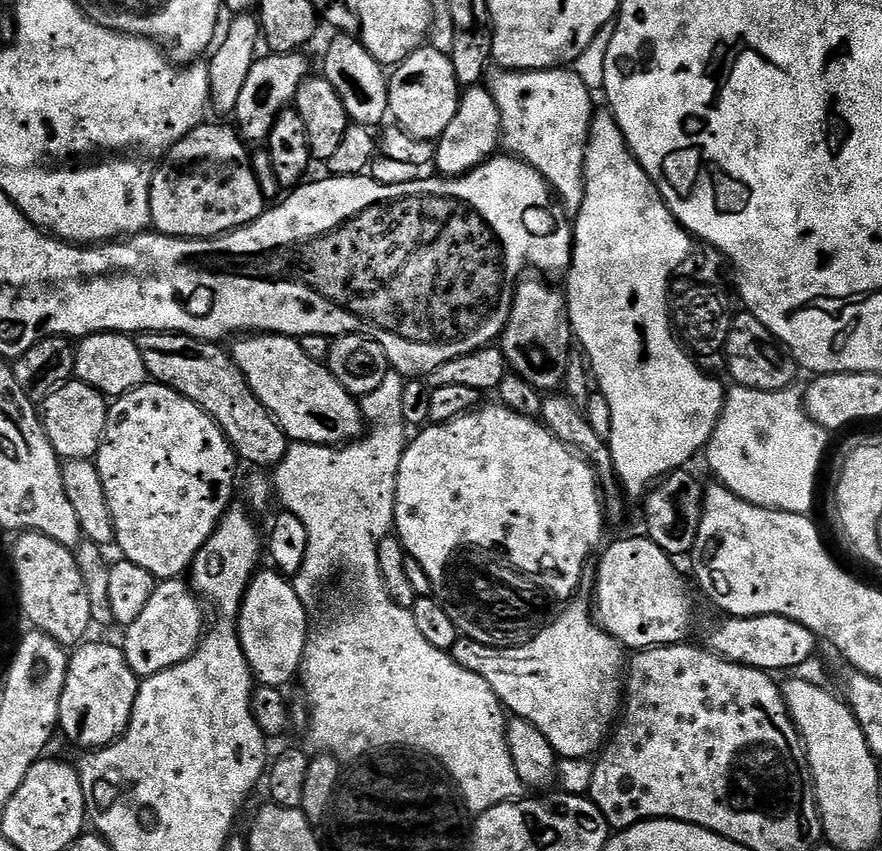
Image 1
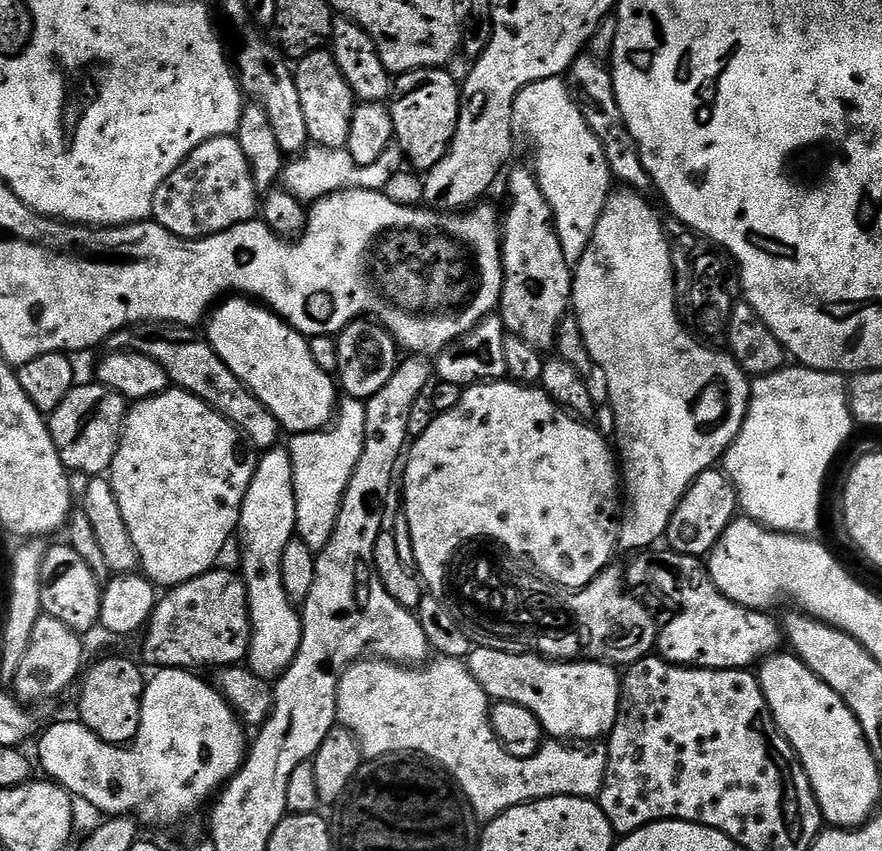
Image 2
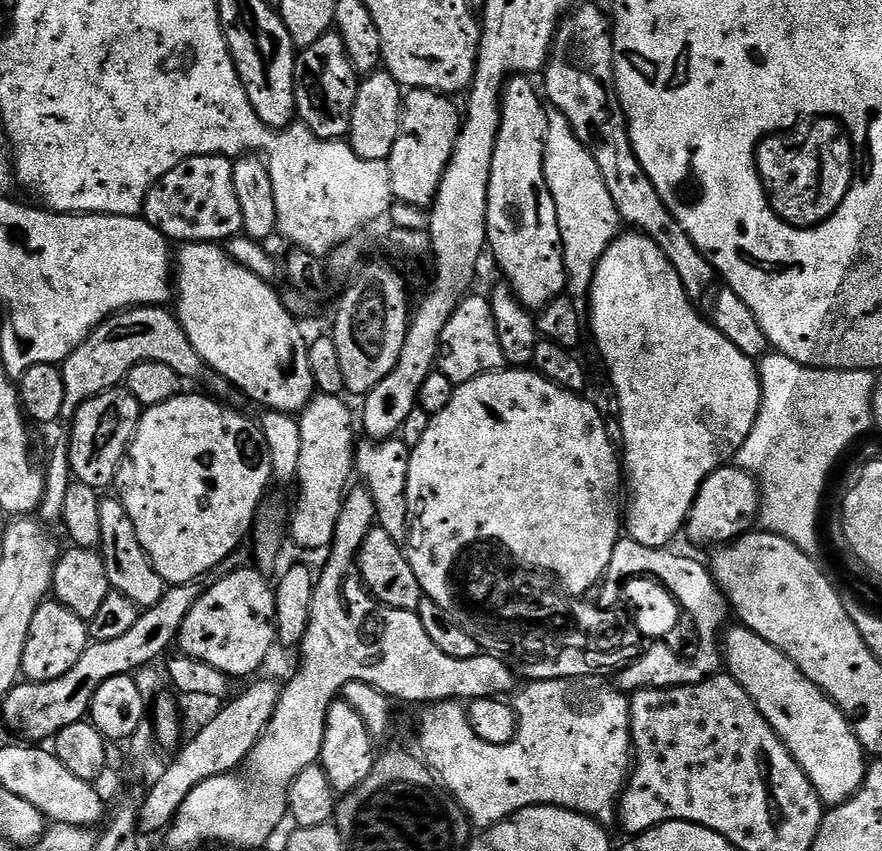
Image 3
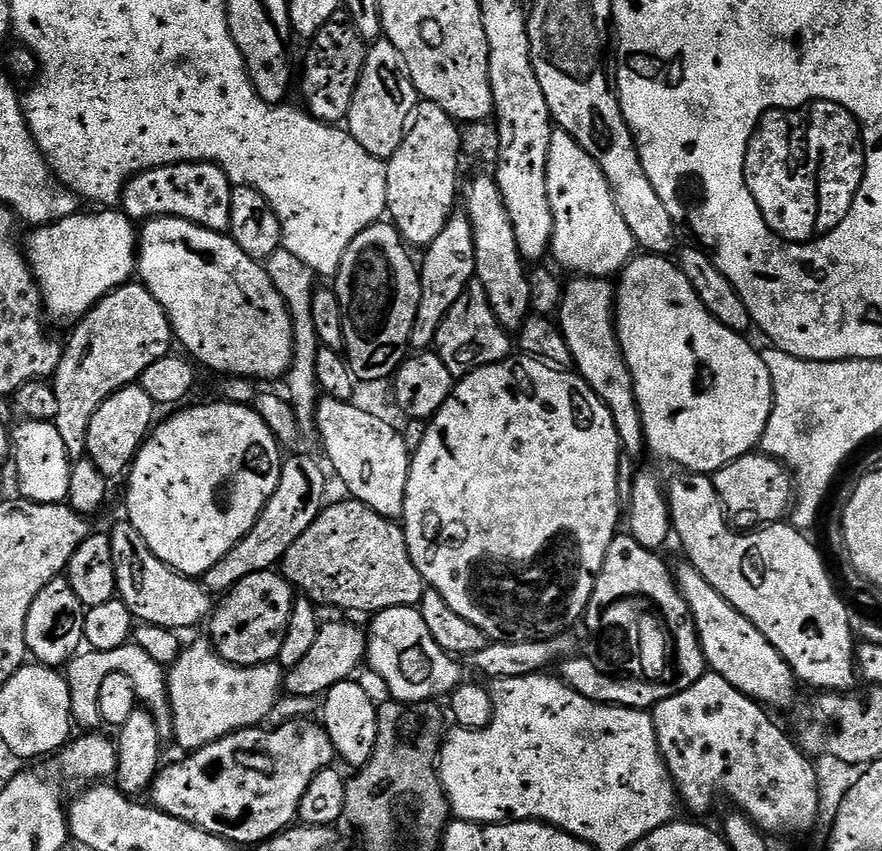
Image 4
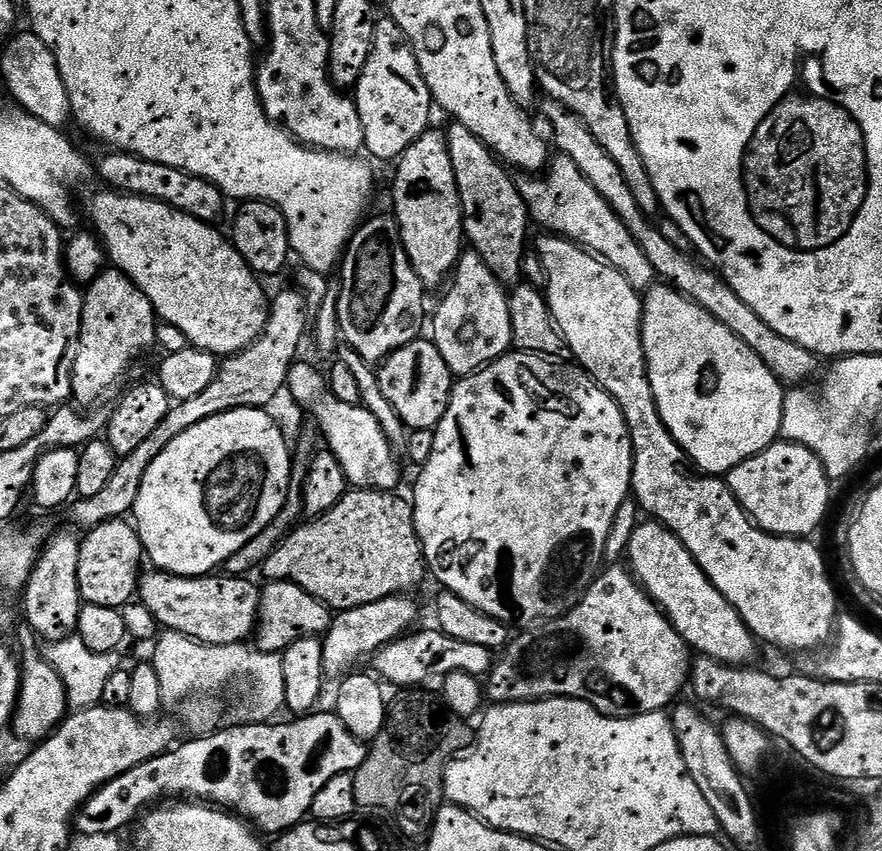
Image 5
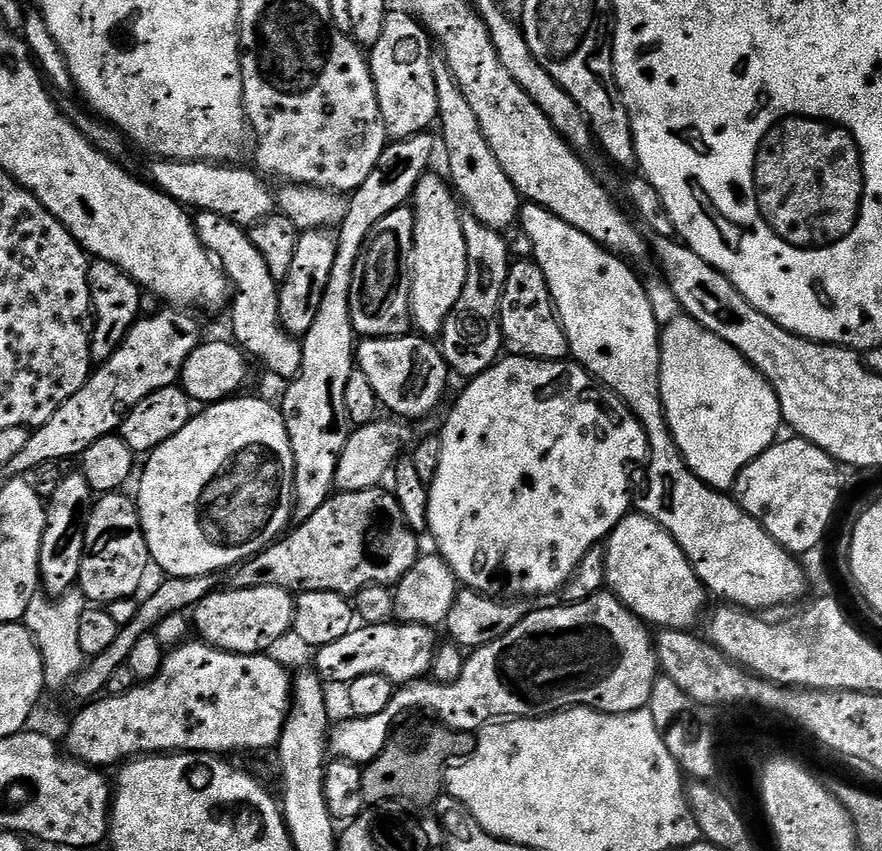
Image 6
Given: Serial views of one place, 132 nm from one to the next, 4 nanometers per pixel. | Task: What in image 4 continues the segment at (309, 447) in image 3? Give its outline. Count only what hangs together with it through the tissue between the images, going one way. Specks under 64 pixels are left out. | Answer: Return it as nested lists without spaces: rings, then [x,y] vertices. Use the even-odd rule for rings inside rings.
[[[280,247],[274,254],[270,254],[266,261],[268,277],[274,282],[274,290],[282,298],[282,302],[288,307],[290,322],[294,330],[294,358],[286,377],[288,384],[287,399],[290,401],[293,410],[300,422],[312,422],[316,419],[316,405],[322,399],[322,393],[318,386],[318,378],[314,374],[314,362],[318,362],[318,350],[321,342],[314,330],[313,315],[311,313],[311,300],[318,289],[318,277],[315,272],[306,266],[290,250]]]

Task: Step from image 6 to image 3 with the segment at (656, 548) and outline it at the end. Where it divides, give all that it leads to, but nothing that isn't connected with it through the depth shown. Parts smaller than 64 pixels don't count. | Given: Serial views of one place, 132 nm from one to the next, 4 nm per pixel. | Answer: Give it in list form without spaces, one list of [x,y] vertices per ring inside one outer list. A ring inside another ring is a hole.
[[[729,627],[722,636],[722,656],[726,661],[727,675],[733,676],[744,687],[746,694],[750,694],[760,713],[768,720],[768,725],[780,735],[781,742],[790,750],[806,778],[810,778],[814,790],[820,796],[820,803],[825,806],[844,804],[864,785],[866,771],[866,753],[852,732],[848,719],[813,680],[806,679],[800,667],[790,658],[786,658],[786,654],[754,634],[751,628],[735,627]]]

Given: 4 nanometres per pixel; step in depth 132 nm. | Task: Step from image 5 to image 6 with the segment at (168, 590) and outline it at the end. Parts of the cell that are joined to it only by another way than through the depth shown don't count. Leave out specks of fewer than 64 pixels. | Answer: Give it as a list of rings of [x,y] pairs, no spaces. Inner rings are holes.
[[[258,586],[257,588],[225,587],[202,598],[190,616],[190,624],[195,635],[205,644],[213,644],[223,652],[237,652],[251,656],[264,654],[287,632],[293,631],[292,620],[296,617],[296,602],[293,593],[278,586]]]

